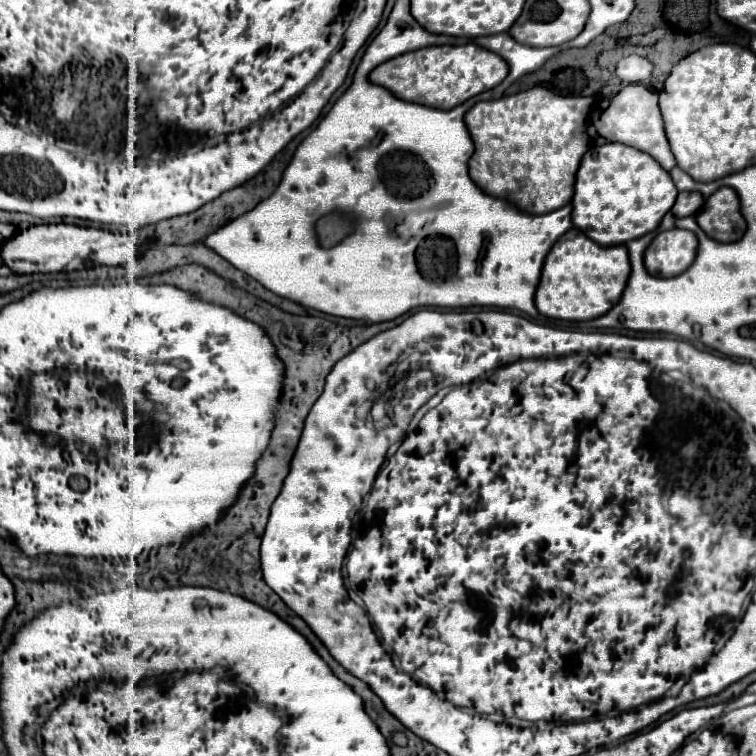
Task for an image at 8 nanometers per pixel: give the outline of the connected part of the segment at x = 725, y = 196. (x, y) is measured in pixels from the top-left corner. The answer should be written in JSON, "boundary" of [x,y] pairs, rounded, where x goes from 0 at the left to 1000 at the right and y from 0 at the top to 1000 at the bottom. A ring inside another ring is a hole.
{"boundary":[[[967,247],[948,250],[922,282],[925,300],[946,319],[978,319],[985,308],[985,290],[978,279],[978,261]]]}

